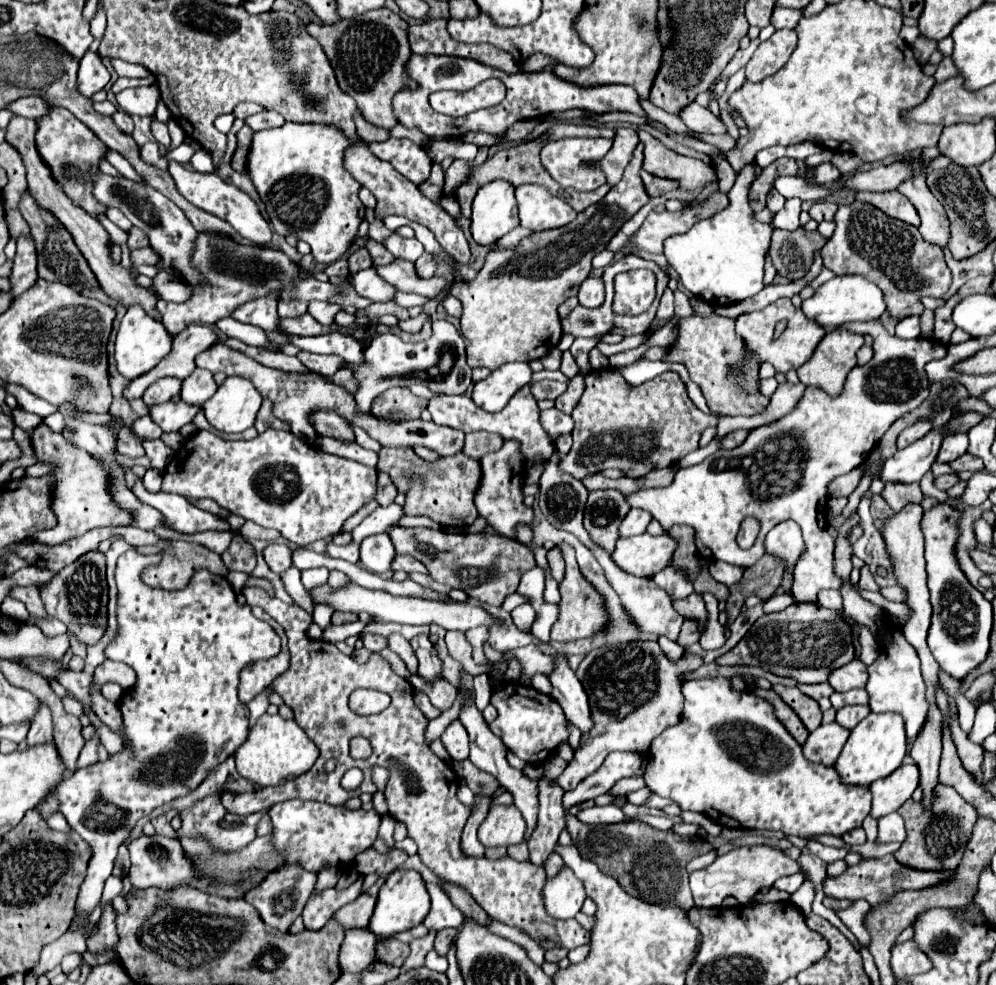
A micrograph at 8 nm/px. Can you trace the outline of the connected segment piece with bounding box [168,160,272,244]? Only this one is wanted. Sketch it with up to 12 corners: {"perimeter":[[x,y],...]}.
{"perimeter":[[168,160],[180,194],[254,244],[272,230],[258,204],[216,172]]}

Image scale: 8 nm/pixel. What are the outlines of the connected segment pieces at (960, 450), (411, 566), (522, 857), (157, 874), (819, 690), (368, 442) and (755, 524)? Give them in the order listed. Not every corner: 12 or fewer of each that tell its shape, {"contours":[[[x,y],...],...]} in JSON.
{"contours":[[[966,434],[944,438],[936,462],[954,462],[968,448]],[[396,554],[392,570],[426,572],[414,556]],[[526,842],[508,846],[508,856],[528,862]],[[176,838],[130,842],[134,890],[172,888],[194,876]],[[828,682],[800,684],[800,692],[820,700],[834,692]],[[351,422],[356,443],[375,452],[382,446]],[[746,518],[738,532],[738,546],[752,548],[760,522]]]}

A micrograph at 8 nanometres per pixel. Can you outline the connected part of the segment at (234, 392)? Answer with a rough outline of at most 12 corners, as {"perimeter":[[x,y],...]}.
{"perimeter":[[228,376],[202,410],[216,430],[254,426],[262,396]]}

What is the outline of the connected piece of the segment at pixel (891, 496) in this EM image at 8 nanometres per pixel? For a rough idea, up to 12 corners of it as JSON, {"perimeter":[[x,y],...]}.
{"perimeter":[[886,484],[882,498],[898,512],[910,502],[920,504],[918,484]]}

